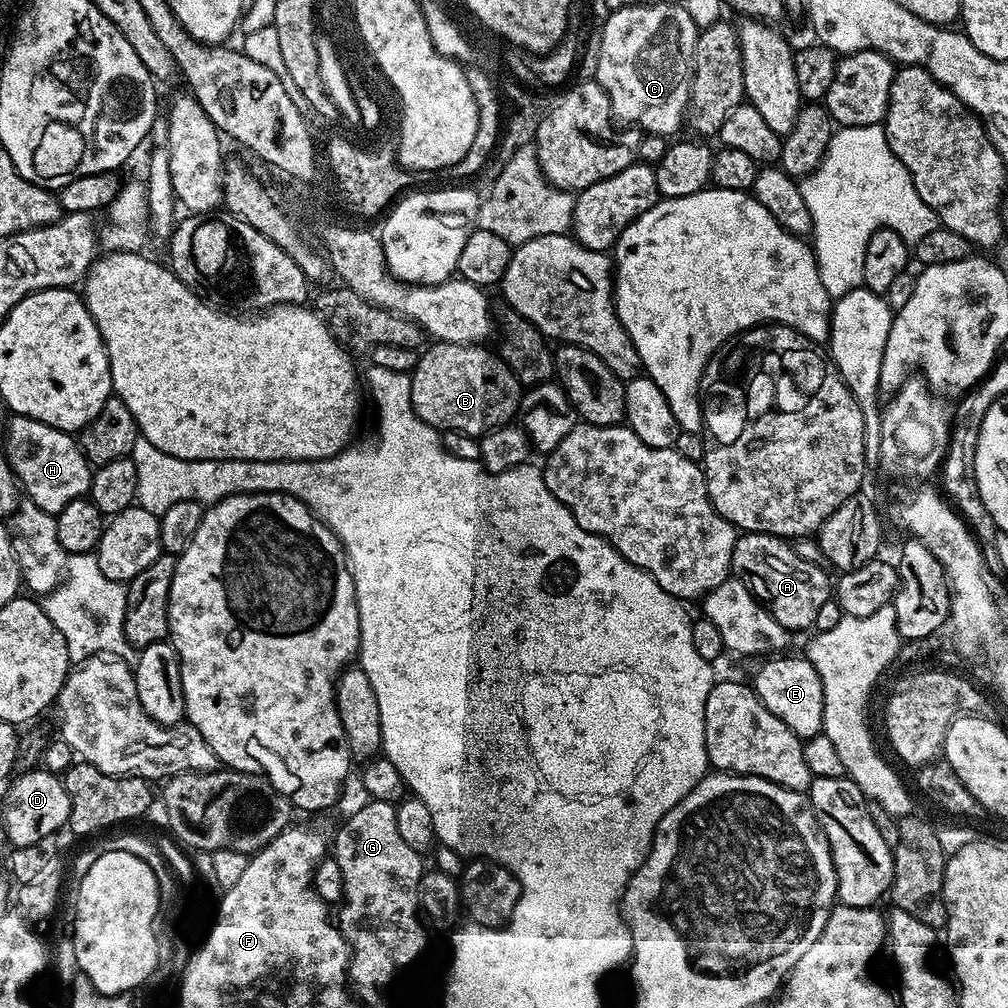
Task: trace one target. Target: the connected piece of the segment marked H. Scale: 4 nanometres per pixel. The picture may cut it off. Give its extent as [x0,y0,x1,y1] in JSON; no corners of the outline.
[2,415,93,513]

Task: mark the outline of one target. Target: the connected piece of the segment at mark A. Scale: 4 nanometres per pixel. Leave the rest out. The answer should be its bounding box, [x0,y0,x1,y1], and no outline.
[731,532,833,634]

